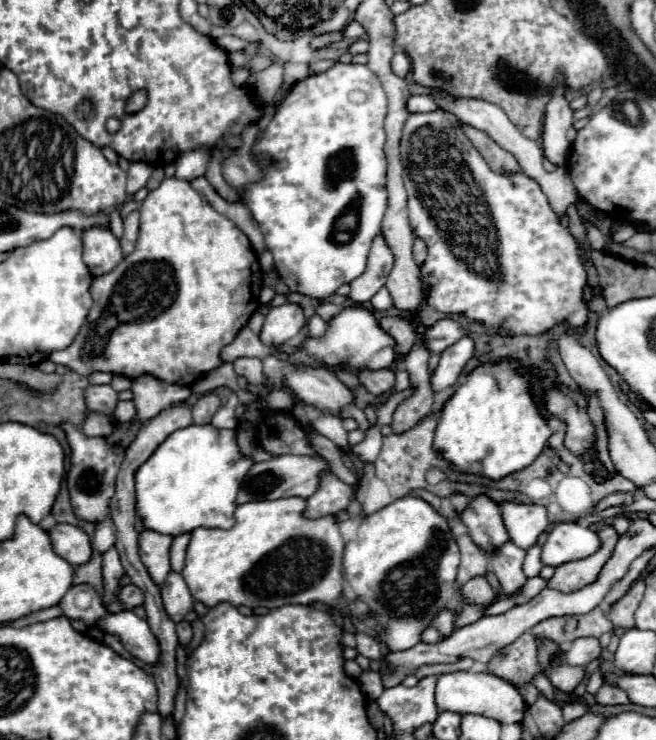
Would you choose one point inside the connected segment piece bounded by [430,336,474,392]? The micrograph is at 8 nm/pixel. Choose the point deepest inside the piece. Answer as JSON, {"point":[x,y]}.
{"point":[454,358]}

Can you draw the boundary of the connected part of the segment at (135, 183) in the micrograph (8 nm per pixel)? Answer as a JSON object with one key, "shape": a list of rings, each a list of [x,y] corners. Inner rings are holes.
{"shape":[[[132,162],[130,168],[128,168],[126,190],[134,192],[134,190],[144,188],[146,182],[148,182],[148,178],[150,178],[150,174],[152,174],[152,168],[146,162]]]}

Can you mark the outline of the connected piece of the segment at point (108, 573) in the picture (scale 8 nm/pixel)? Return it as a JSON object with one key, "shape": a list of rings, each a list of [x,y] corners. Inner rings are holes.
{"shape":[[[110,548],[102,554],[102,582],[106,592],[114,592],[120,584],[120,578],[124,576],[124,568],[120,564],[120,556],[116,548]]]}

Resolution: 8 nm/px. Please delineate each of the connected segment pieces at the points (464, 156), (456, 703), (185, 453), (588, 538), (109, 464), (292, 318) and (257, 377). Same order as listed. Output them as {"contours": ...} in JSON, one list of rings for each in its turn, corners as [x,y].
{"contours":[[[[434,110],[434,112],[426,112],[426,114],[410,114],[404,128],[402,128],[402,140],[400,140],[400,154],[402,154],[402,166],[404,166],[404,184],[408,190],[408,212],[410,212],[410,226],[414,230],[416,236],[420,236],[426,244],[428,244],[428,258],[422,264],[422,274],[428,286],[428,298],[426,302],[442,312],[442,314],[464,314],[470,320],[478,320],[486,326],[504,326],[510,330],[512,336],[518,334],[544,334],[550,328],[558,326],[558,324],[566,324],[570,328],[582,330],[588,318],[588,306],[582,300],[582,290],[586,286],[586,270],[584,264],[578,258],[576,252],[576,240],[568,230],[568,220],[566,218],[558,218],[546,196],[542,194],[540,186],[528,178],[522,172],[514,172],[514,174],[500,174],[500,172],[492,172],[492,168],[486,164],[486,160],[482,158],[482,154],[474,148],[474,144],[468,140],[468,136],[462,130],[462,120],[454,114],[450,114],[448,110]]],[[[448,672],[440,674],[434,690],[436,706],[440,712],[450,710],[456,714],[482,714],[502,724],[520,724],[524,720],[524,698],[516,686],[488,672]]],[[[210,424],[206,426],[188,426],[170,434],[158,450],[138,468],[134,474],[136,482],[136,514],[142,518],[144,528],[178,536],[192,532],[196,528],[232,528],[234,526],[234,510],[236,510],[236,494],[242,478],[250,470],[252,460],[238,454],[236,434],[234,430],[218,430]]],[[[576,522],[556,524],[544,544],[542,562],[548,566],[560,566],[572,560],[588,558],[598,548],[600,548],[600,536],[594,530],[582,528]]],[[[62,422],[60,428],[66,432],[70,444],[70,468],[66,476],[66,486],[70,492],[70,502],[76,518],[102,524],[110,516],[110,500],[114,496],[114,480],[124,460],[124,450],[118,444],[108,444],[106,438],[88,438],[84,432],[70,424]]],[[[282,304],[272,308],[262,324],[260,340],[266,346],[278,346],[300,334],[306,320],[302,314],[302,308],[298,304]]],[[[236,358],[234,360],[234,372],[238,376],[244,376],[250,384],[268,386],[264,372],[262,372],[262,362],[258,358]]]]}

